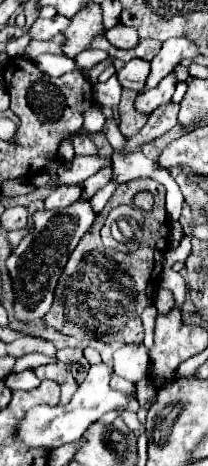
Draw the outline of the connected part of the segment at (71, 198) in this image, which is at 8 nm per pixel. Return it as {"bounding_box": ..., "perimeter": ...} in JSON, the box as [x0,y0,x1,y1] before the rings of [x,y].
{"bounding_box":[44,184,82,208],"perimeter":[[[60,184],[56,188],[56,192],[52,192],[46,200],[44,200],[44,206],[46,208],[64,208],[64,206],[70,206],[72,202],[76,202],[82,194],[82,186],[78,184]]]}

